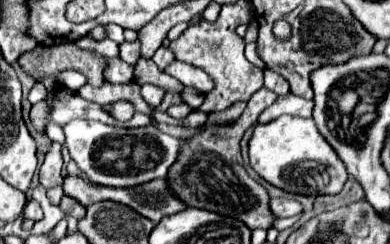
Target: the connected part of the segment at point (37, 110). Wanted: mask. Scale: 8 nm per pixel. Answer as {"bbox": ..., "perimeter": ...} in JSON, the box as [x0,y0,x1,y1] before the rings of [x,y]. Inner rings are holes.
{"bbox":[30,102,48,130],"perimeter":[[[46,102],[34,104],[34,106],[32,106],[32,112],[30,112],[30,118],[32,118],[32,124],[34,124],[38,130],[44,130],[44,128],[46,128],[46,118],[48,118]]]}

